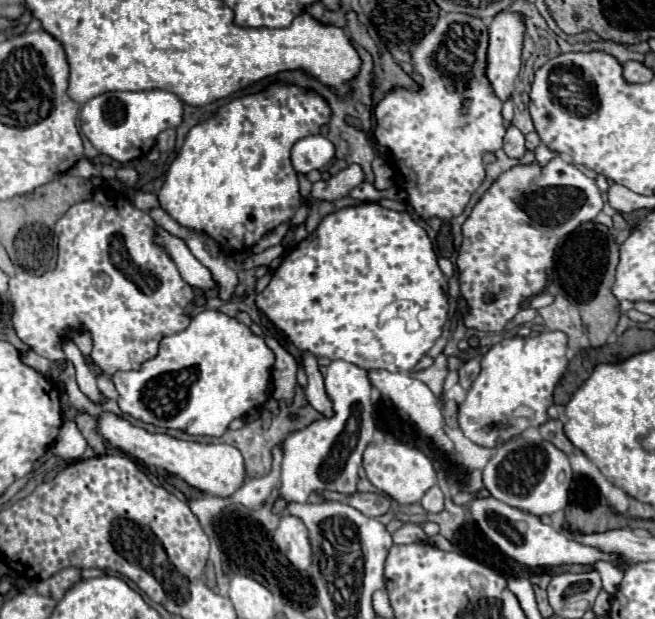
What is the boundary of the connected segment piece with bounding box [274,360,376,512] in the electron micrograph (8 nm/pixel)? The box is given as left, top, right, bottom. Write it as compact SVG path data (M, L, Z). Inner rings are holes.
M334 360L328 366L324 384L334 414L330 418L314 420L310 426L290 434L288 440L284 440L284 460L280 476L282 486L280 500L274 504L274 512L282 512L288 502L306 502L310 492L316 490L356 494L362 454L376 434L374 406L370 402L372 386L368 382L366 370L344 360Z

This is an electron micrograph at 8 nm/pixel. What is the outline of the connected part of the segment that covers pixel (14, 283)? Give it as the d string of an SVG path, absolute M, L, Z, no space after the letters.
M98 194L86 202L74 204L58 222L58 264L54 270L40 276L18 272L10 278L12 300L12 326L22 342L26 342L36 354L56 362L64 360L62 354L62 330L88 330L94 340L92 360L104 374L116 370L134 370L144 360L156 356L160 338L182 332L190 318L184 314L186 306L194 300L194 288L188 286L170 256L152 242L154 220L148 212L136 210L130 202L120 200L106 206L104 194Z

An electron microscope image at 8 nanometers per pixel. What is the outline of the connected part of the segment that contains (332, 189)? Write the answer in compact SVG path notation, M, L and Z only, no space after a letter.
M350 164L328 180L320 180L312 186L312 194L316 200L336 200L346 196L352 188L364 182L364 168L360 164Z

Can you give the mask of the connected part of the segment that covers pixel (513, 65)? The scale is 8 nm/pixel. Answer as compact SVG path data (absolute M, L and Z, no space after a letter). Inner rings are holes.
M500 12L490 22L486 76L492 92L496 92L496 96L502 102L506 102L512 96L514 80L520 72L522 32L524 26L518 14Z

